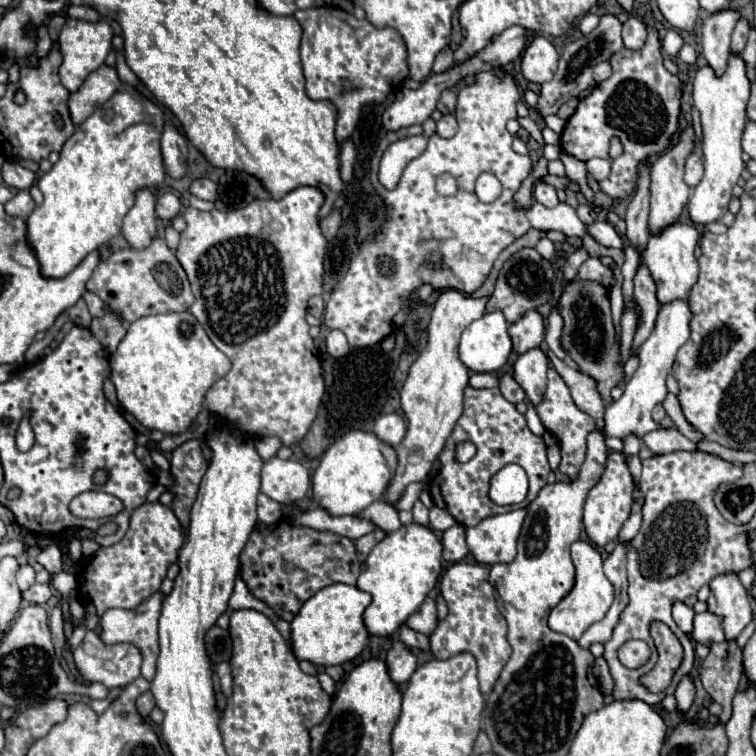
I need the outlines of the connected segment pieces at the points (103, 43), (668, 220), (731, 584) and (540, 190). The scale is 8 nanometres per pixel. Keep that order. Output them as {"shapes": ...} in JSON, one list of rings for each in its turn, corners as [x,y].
{"shapes":[[[[72,18],[66,20],[60,32],[58,44],[64,58],[60,66],[60,80],[68,92],[76,92],[82,86],[84,78],[104,64],[112,46],[110,40],[112,40],[112,28],[108,22],[84,22],[84,20],[72,20]]],[[[688,124],[680,134],[678,134],[678,142],[674,148],[666,150],[664,154],[660,154],[654,164],[652,164],[652,184],[650,184],[650,232],[656,234],[660,228],[674,224],[680,218],[680,212],[684,208],[684,204],[688,202],[690,196],[690,188],[686,186],[686,182],[682,180],[684,174],[684,162],[688,158],[688,154],[694,152],[694,130]]],[[[736,572],[718,574],[710,582],[708,610],[724,618],[722,628],[724,628],[726,640],[736,638],[744,630],[744,626],[752,620],[748,594]]],[[[538,182],[538,184],[534,186],[534,198],[536,198],[536,202],[540,202],[540,204],[544,204],[544,206],[548,206],[548,208],[552,208],[552,206],[558,204],[556,188],[550,186],[550,184],[546,184],[546,182]]]]}

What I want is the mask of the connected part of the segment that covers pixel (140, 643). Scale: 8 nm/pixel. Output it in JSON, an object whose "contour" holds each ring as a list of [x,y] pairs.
{"contour":[[[156,592],[150,596],[146,602],[132,610],[106,610],[100,616],[100,640],[104,644],[118,644],[118,642],[130,642],[140,648],[144,656],[144,678],[150,682],[156,674],[156,660],[160,654],[158,648],[158,618],[160,618],[160,608],[162,608],[162,592]]]}

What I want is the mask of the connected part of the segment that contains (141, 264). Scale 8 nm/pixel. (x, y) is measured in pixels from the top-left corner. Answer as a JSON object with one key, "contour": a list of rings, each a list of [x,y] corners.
{"contour":[[[154,238],[152,244],[142,252],[130,248],[112,252],[96,266],[96,274],[92,274],[86,288],[98,294],[126,322],[134,322],[152,314],[184,312],[194,302],[184,268],[162,238]]]}

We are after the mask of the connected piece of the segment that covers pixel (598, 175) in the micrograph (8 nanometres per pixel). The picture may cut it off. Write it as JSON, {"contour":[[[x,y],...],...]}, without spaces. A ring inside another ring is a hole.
{"contour":[[[592,158],[586,162],[588,172],[600,182],[610,174],[610,160],[602,160],[602,158]]]}

